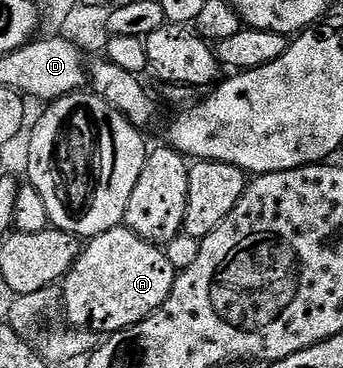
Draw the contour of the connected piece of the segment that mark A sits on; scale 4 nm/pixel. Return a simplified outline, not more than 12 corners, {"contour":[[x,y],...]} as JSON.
{"contour":[[125,225],[60,284],[71,328],[113,333],[172,293],[176,266]]}

